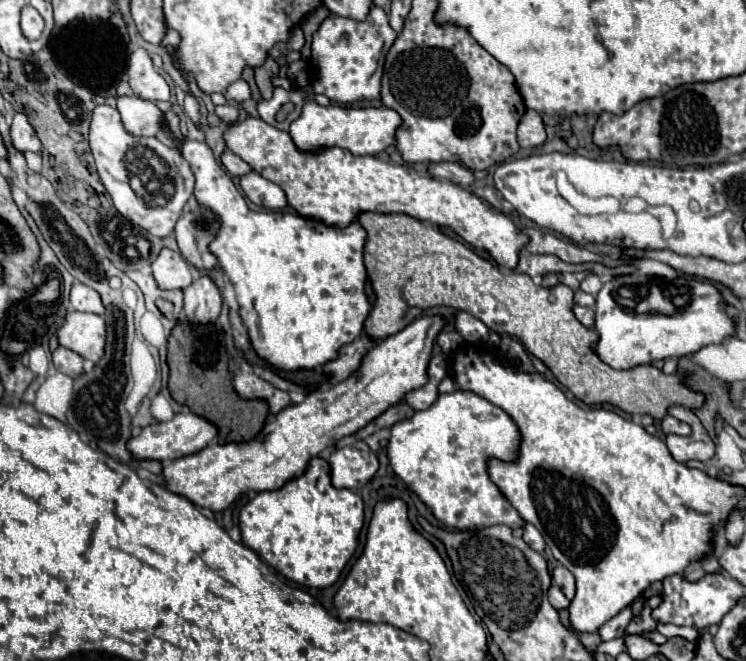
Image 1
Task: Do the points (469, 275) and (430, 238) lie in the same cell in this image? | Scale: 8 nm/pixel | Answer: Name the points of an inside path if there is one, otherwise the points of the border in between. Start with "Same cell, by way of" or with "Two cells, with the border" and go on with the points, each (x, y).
Same cell, by way of (462, 268), (452, 256), (441, 247)

